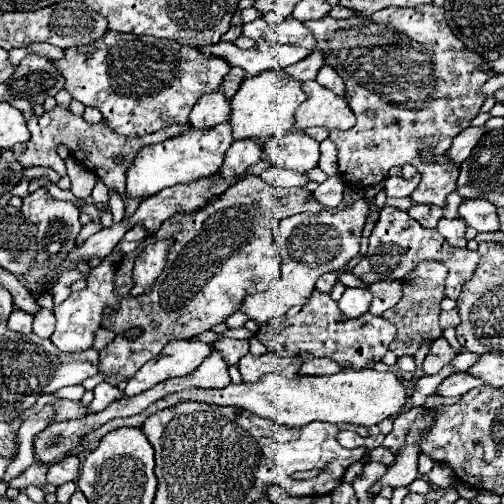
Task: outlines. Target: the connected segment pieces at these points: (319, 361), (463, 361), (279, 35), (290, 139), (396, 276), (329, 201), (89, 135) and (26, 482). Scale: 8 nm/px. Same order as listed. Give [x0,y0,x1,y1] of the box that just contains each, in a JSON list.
[[300,358,342,376],[450,352,478,372],[262,18,314,48],[262,132,320,172],[352,206,480,300],[312,174,346,208],[14,106,186,216],[10,464,54,492]]

